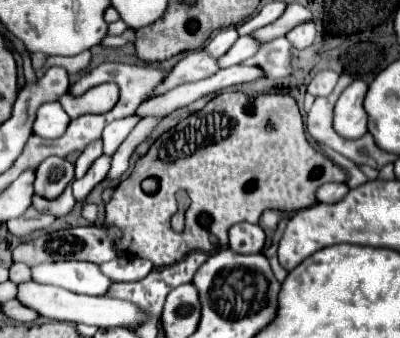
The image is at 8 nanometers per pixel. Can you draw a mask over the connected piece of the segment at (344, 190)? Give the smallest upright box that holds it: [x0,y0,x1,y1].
[317,183,349,203]

